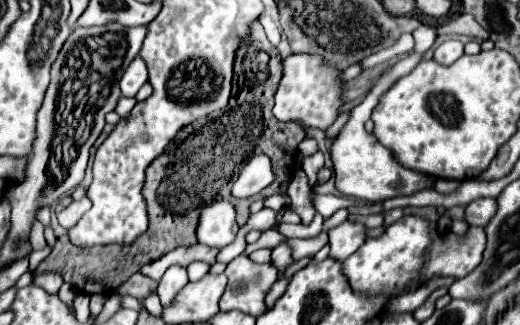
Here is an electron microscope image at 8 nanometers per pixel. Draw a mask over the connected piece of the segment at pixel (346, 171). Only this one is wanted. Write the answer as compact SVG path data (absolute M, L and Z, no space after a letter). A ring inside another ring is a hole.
M419 26L415 32L413 32L417 44L415 44L415 52L409 54L407 58L399 60L391 70L389 74L385 74L377 86L367 94L367 98L357 106L353 108L347 124L341 128L341 132L337 134L337 138L333 140L331 144L331 160L333 160L333 172L335 172L335 186L341 194L345 196L357 196L359 200L367 200L367 202L381 202L381 200L387 200L387 198L393 198L393 196L409 196L417 190L423 190L423 188L429 188L431 186L431 178L425 176L425 174L419 174L415 170L407 170L403 168L395 158L393 154L381 146L373 134L369 134L363 126L365 120L369 120L371 116L371 110L375 108L377 100L381 98L381 94L395 82L399 80L401 76L405 76L417 62L421 62L423 54L433 46L435 38L437 38L437 32L435 28L431 26Z

